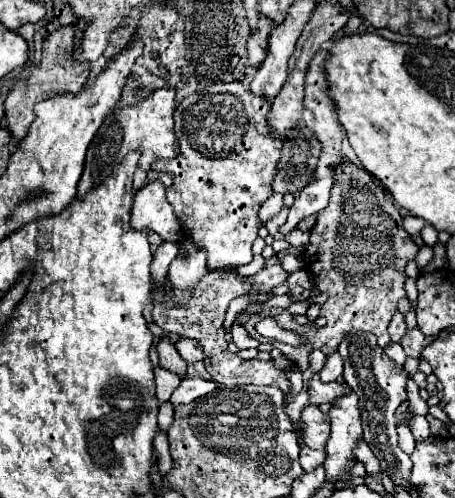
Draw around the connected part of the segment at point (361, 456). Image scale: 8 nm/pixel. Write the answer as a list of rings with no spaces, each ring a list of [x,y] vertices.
[[[358,440],[358,444],[354,446],[354,456],[356,456],[358,462],[362,462],[366,466],[368,474],[374,474],[374,472],[380,470],[380,464],[376,462],[376,456],[368,448],[368,444],[364,444],[364,440]]]

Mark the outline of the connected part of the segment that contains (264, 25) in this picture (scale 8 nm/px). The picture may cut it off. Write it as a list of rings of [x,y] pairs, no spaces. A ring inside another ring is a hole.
[[[262,16],[260,22],[258,22],[258,30],[250,34],[248,38],[248,58],[252,62],[254,68],[260,68],[260,64],[264,62],[266,58],[266,40],[270,36],[270,30],[272,30],[272,22],[268,16]]]

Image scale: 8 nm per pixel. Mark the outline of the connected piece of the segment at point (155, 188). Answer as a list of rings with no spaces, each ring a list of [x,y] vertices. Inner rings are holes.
[[[160,180],[148,182],[136,192],[130,224],[134,230],[154,230],[162,240],[178,240],[180,222],[166,200],[166,188]]]

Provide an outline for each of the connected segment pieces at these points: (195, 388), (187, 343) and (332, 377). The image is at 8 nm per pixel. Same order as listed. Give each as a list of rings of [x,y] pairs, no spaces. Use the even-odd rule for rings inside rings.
[[[184,376],[182,382],[180,382],[180,386],[174,390],[170,402],[172,404],[188,404],[188,402],[200,398],[200,396],[206,396],[212,390],[216,390],[216,382],[202,380],[200,376],[196,376],[196,378]]]
[[[182,338],[182,340],[176,342],[176,350],[180,352],[180,356],[184,356],[186,362],[198,362],[198,360],[204,360],[202,346],[200,346],[200,342],[196,342],[196,340]]]
[[[332,352],[326,356],[326,362],[324,362],[324,368],[320,372],[320,378],[322,382],[336,382],[336,380],[342,380],[342,362],[340,362],[340,354],[338,352]]]

